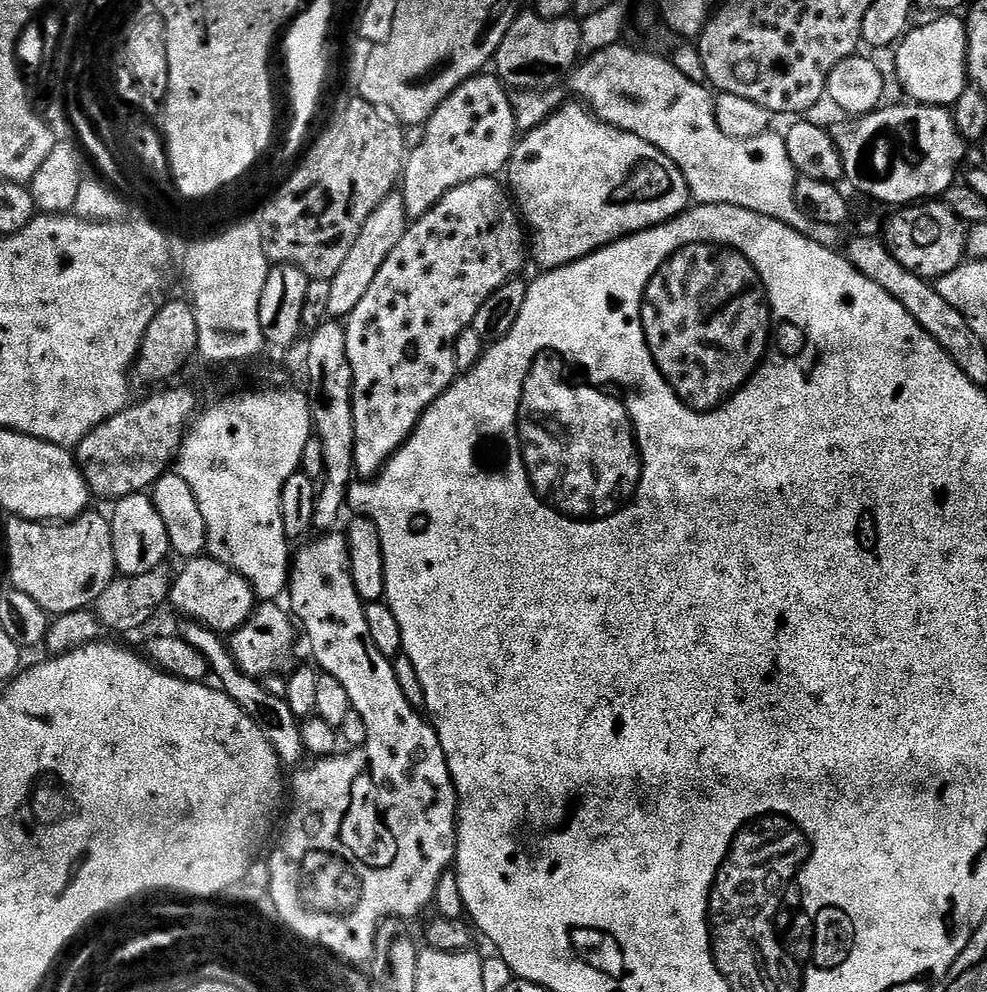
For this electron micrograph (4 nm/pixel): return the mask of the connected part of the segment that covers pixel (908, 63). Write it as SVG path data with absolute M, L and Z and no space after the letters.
M940 14L929 20L932 21L921 28L913 27L900 40L895 49L896 76L909 101L952 106L968 80L968 30L956 14Z

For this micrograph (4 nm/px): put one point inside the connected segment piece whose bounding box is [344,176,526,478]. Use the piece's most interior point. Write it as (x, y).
(400, 339)

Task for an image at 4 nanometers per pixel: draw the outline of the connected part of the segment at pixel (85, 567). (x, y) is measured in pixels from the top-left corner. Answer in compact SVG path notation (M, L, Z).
M89 510L77 520L67 522L41 522L38 520L9 519L4 528L4 536L8 539L8 576L12 579L11 587L15 591L26 594L26 598L34 598L38 606L55 618L62 614L70 614L74 610L82 610L95 605L96 599L116 579L116 559L114 558L114 542L112 541L112 522L95 510Z

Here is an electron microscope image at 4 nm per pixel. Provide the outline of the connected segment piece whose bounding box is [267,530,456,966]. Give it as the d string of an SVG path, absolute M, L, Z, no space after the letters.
M333 530L321 535L320 540L313 544L305 543L300 553L295 553L290 564L290 579L286 589L287 599L292 599L290 612L298 621L299 627L308 635L312 648L316 651L316 660L321 673L338 678L342 687L350 698L353 709L366 722L366 734L368 738L360 748L353 748L343 754L325 756L311 761L309 768L301 767L296 777L290 780L290 800L292 796L292 813L284 824L284 833L280 836L280 848L272 852L268 860L268 892L270 904L278 907L283 912L284 919L292 923L297 931L304 932L313 940L322 940L324 944L332 945L343 957L353 958L356 966L362 965L363 960L371 961L377 949L376 931L385 920L393 918L405 918L404 916L416 916L436 896L440 888L440 879L444 871L453 867L456 859L456 788L452 785L452 775L446 762L446 754L442 750L442 742L438 738L435 728L410 702L406 702L406 694L402 694L402 686L398 686L396 671L392 668L392 660L374 646L374 638L370 638L370 625L366 623L364 613L365 601L361 600L358 590L354 590L354 578L350 570L350 554L348 542L339 531Z

